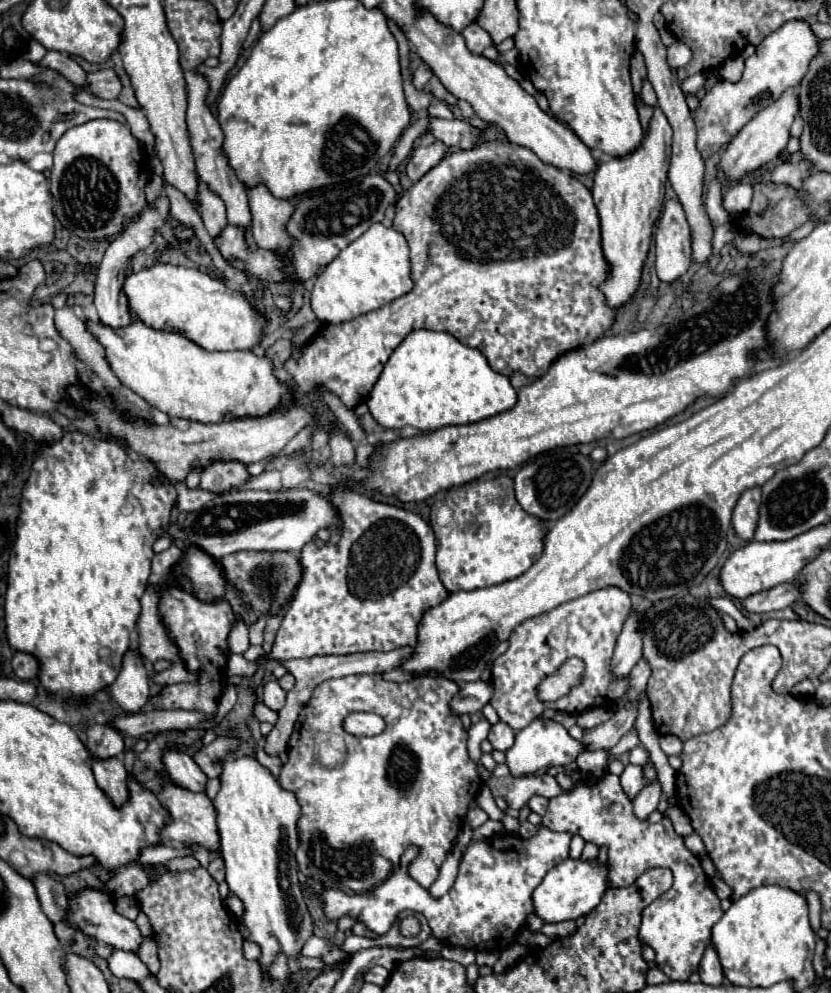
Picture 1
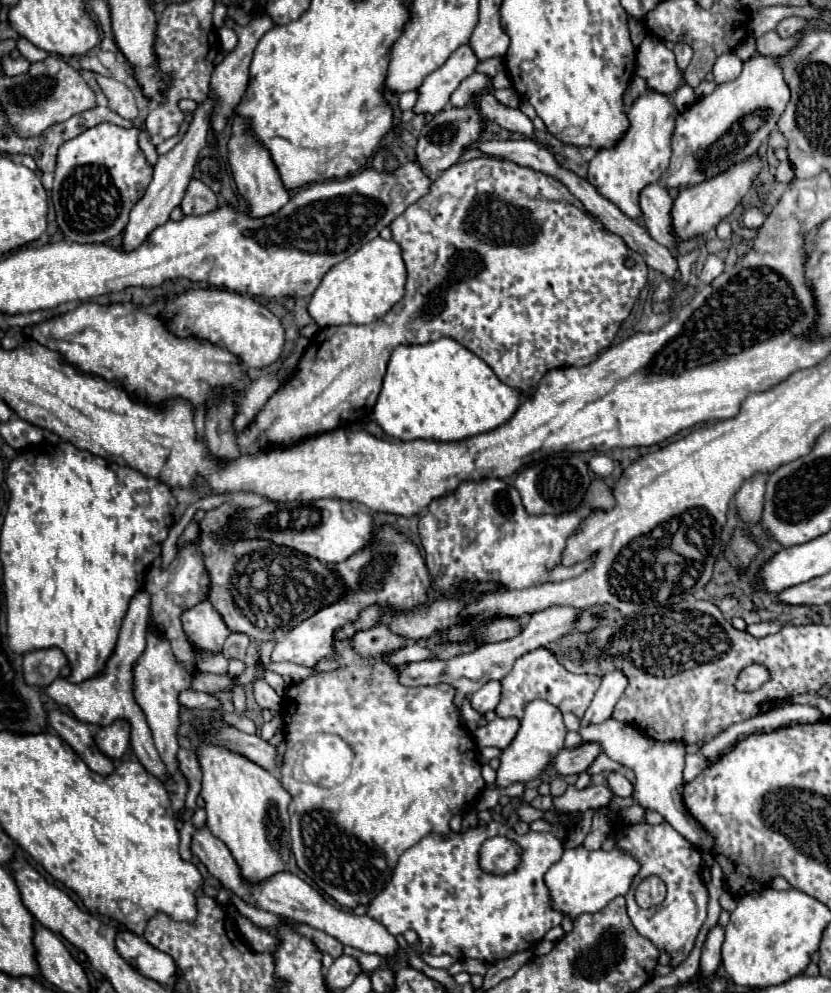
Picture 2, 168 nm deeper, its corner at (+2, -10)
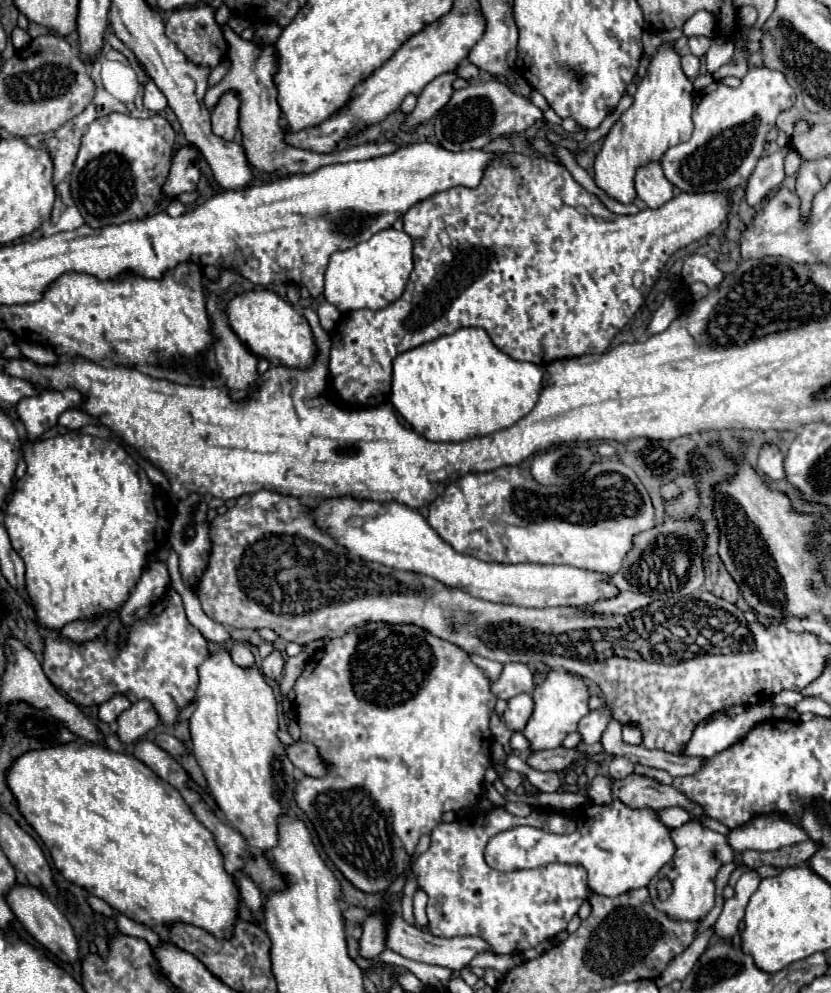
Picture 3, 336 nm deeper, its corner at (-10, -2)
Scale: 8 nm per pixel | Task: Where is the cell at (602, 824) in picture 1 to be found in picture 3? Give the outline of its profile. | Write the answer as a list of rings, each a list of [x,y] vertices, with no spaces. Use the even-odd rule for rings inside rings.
[[[686,822],[680,828],[672,828],[670,830],[670,838],[676,846],[676,854],[674,858],[650,880],[648,884],[648,892],[652,898],[652,904],[656,910],[664,912],[668,918],[672,920],[686,920],[686,922],[698,922],[702,918],[706,918],[706,914],[714,908],[714,876],[718,872],[718,868],[726,862],[732,862],[734,852],[732,848],[728,848],[726,836],[712,832],[708,828],[704,828],[698,822]],[[660,878],[670,878],[674,884],[674,890],[670,894],[668,900],[658,900],[656,896],[656,882]]]

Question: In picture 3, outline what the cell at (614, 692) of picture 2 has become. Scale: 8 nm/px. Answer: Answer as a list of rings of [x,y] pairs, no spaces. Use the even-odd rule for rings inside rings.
[[[608,704],[602,706],[602,708],[598,708],[598,710],[588,712],[588,714],[580,720],[580,724],[578,724],[578,732],[582,734],[582,742],[584,742],[584,744],[598,742],[610,720],[612,720],[612,708],[610,708]]]

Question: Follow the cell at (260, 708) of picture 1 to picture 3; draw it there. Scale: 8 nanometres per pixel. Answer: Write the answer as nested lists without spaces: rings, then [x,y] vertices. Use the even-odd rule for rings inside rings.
[[[240,644],[230,646],[230,656],[232,656],[232,662],[240,668],[252,668],[254,666],[254,656],[246,646],[240,646]]]

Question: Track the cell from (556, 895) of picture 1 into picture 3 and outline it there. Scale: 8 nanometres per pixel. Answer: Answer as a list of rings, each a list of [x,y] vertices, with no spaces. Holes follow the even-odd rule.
[[[618,800],[610,806],[588,804],[578,814],[578,828],[572,834],[556,836],[532,826],[514,826],[490,838],[486,862],[502,872],[528,870],[546,862],[582,866],[588,874],[588,888],[598,896],[620,896],[626,890],[642,888],[674,856],[668,828],[656,820],[656,812],[632,810]]]

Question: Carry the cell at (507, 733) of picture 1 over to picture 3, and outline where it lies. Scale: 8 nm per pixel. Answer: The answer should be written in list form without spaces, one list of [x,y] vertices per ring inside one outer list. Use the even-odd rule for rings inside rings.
[[[520,694],[520,696],[514,696],[512,700],[508,700],[508,708],[502,716],[504,724],[514,730],[514,732],[522,732],[524,730],[524,724],[530,720],[532,716],[532,708],[534,708],[534,702],[532,702],[532,696],[530,694]]]

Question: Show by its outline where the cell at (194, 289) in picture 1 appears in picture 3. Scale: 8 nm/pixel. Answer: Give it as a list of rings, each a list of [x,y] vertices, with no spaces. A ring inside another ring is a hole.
[[[250,290],[234,296],[226,304],[226,316],[230,328],[240,338],[240,342],[254,352],[258,358],[266,358],[272,366],[306,368],[314,360],[314,338],[304,316],[292,308],[286,300],[278,298],[270,290]]]

